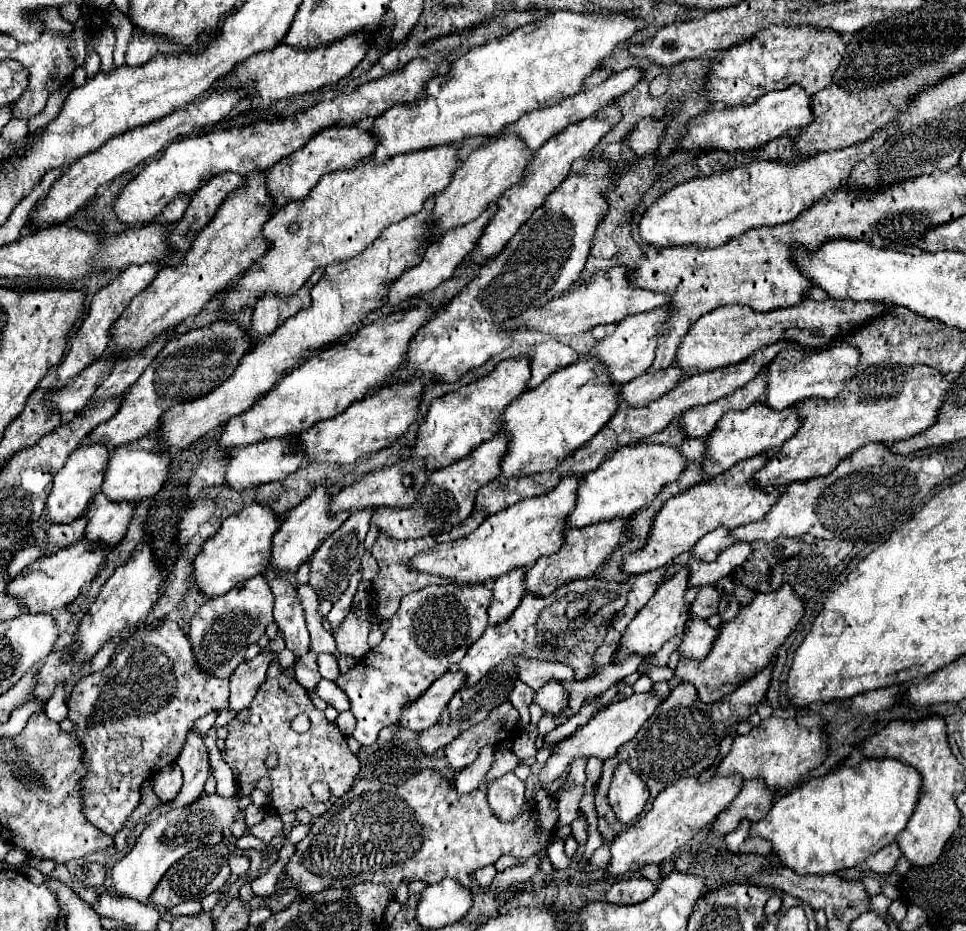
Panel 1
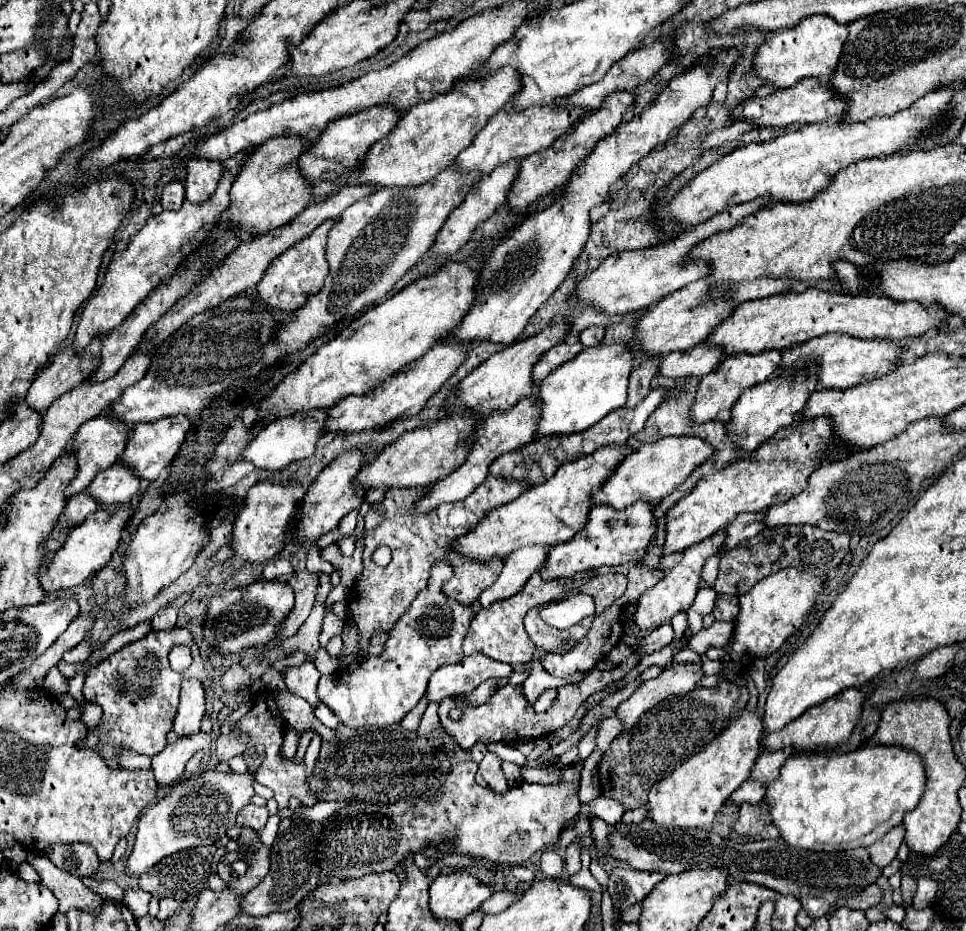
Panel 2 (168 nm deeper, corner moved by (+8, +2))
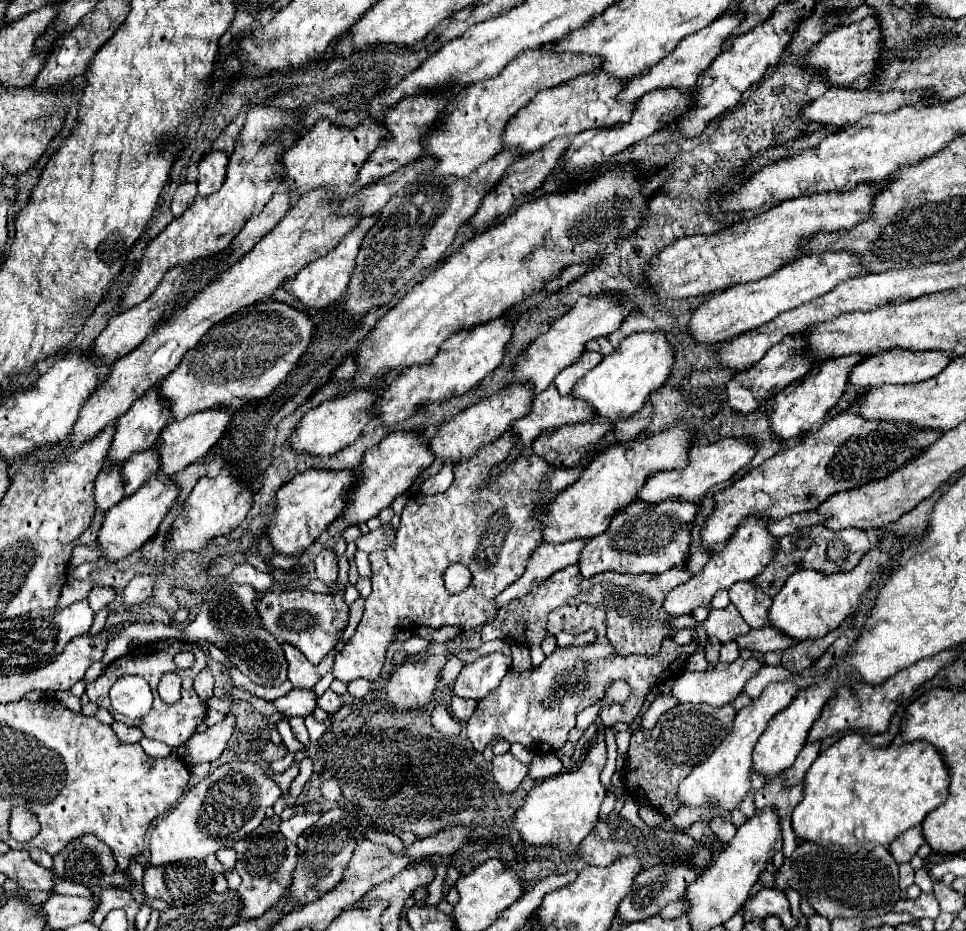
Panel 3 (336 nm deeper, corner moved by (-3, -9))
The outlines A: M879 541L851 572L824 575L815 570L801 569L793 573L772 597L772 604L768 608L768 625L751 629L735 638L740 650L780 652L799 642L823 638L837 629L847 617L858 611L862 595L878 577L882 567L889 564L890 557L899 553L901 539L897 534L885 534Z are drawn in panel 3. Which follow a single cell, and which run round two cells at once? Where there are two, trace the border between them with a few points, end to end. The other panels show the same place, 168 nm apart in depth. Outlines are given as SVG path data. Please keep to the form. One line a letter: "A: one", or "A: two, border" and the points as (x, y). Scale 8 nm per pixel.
A: two, border (768, 625), (774, 627), (794, 643)

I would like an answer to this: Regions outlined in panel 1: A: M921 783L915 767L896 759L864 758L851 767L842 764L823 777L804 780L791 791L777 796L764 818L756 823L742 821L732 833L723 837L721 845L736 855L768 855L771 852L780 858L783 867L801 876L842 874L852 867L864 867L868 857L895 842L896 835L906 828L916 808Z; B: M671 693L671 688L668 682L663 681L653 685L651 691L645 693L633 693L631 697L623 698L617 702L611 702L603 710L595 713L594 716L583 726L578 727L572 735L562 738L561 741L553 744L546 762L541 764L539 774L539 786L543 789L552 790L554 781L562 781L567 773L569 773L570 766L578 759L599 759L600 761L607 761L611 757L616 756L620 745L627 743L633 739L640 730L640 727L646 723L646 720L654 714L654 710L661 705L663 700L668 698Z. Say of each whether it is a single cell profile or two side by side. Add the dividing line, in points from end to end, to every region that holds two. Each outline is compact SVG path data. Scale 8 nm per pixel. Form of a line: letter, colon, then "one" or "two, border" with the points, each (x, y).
A: two, border (751, 823), (749, 834), (754, 837), (764, 838), (770, 844), (771, 852)
B: one

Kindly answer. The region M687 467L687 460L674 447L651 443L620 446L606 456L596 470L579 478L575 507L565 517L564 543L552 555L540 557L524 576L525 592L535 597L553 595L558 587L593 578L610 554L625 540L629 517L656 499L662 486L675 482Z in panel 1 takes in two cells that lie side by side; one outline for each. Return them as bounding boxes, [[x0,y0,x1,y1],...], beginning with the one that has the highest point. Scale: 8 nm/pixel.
[[565,443,687,528],[524,518,629,597]]

